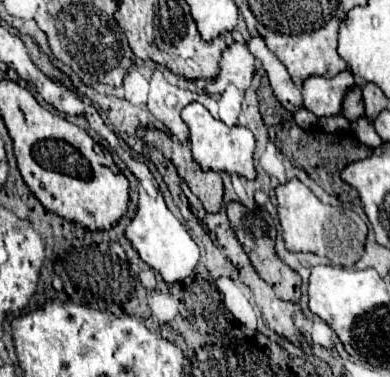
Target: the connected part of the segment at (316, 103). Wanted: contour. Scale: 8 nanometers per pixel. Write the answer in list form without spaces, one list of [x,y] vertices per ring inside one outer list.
[[[344,70],[332,78],[310,76],[302,88],[304,108],[316,116],[338,116],[342,112],[342,100],[346,92],[354,88],[356,82],[358,80],[350,70]]]

